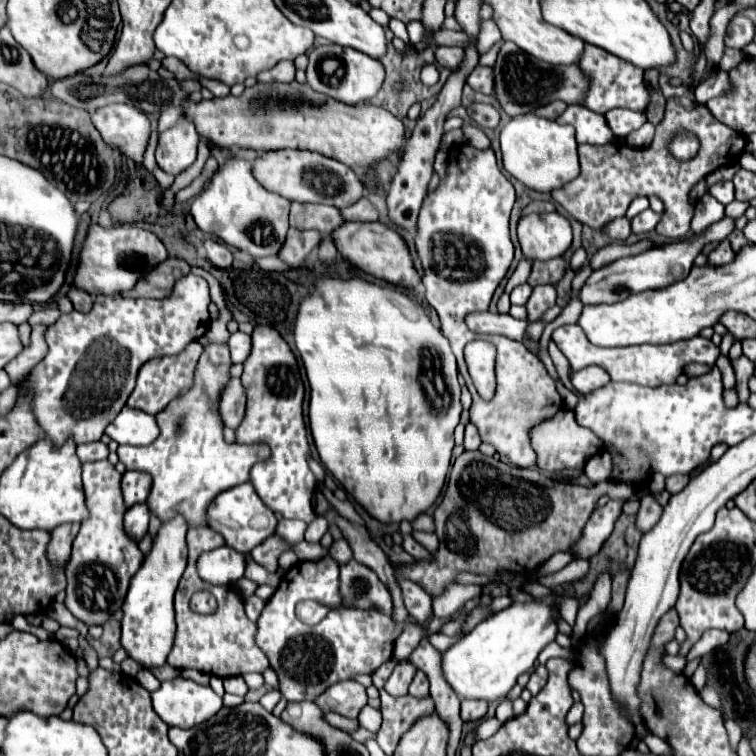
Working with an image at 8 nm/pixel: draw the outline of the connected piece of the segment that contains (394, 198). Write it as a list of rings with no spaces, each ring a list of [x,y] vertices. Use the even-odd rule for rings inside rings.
[[[468,45],[466,47],[466,59],[464,59],[464,65],[458,69],[458,71],[452,71],[450,79],[446,81],[446,85],[442,87],[436,103],[424,113],[418,117],[416,121],[416,127],[410,135],[410,139],[406,141],[404,145],[404,155],[402,155],[402,161],[400,161],[400,167],[394,175],[394,181],[392,181],[392,187],[388,191],[388,217],[390,221],[396,225],[396,227],[402,227],[402,229],[414,229],[416,227],[416,219],[418,219],[418,211],[422,207],[422,201],[428,193],[428,183],[430,183],[430,177],[434,173],[432,165],[434,165],[434,155],[440,147],[440,141],[442,141],[442,125],[444,125],[444,119],[446,115],[456,109],[460,105],[460,95],[462,95],[462,87],[466,83],[466,75],[476,67],[478,63],[478,53],[476,53],[476,45]]]

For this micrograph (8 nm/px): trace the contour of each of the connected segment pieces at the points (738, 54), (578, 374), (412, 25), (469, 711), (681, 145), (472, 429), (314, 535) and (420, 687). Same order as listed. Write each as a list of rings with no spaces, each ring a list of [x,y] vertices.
[[[724,49],[724,55],[722,55],[720,63],[718,63],[718,69],[728,71],[728,69],[732,69],[732,65],[738,65],[742,59],[744,59],[744,53],[742,53],[742,51],[736,51],[736,49]]]
[[[586,367],[580,371],[572,371],[570,383],[574,389],[600,389],[610,381],[610,377],[600,367]]]
[[[410,21],[406,27],[408,27],[408,35],[410,35],[412,45],[416,45],[418,41],[424,39],[424,27],[422,27],[420,21]]]
[[[476,699],[476,701],[462,701],[462,721],[478,721],[486,715],[486,709],[488,709],[488,703],[482,701],[482,699]]]
[[[680,135],[672,141],[670,145],[672,153],[680,159],[686,159],[686,157],[692,157],[696,155],[696,149],[698,149],[698,143],[694,143],[694,137],[688,137],[688,135]]]
[[[469,422],[468,425],[466,425],[466,435],[464,435],[464,449],[478,449],[480,443],[482,443],[482,439],[480,439],[480,435],[478,435],[476,425],[472,425],[472,423]]]
[[[316,517],[310,525],[308,525],[308,531],[306,531],[306,539],[308,541],[320,541],[322,539],[322,535],[326,533],[326,529],[328,529],[328,523],[326,523],[326,519],[322,519],[322,517]]]
[[[418,669],[412,683],[410,683],[410,695],[414,697],[428,697],[428,677]]]

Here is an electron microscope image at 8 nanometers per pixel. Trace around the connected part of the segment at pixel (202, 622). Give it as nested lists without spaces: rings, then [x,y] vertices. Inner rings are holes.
[[[190,527],[188,529],[188,565],[180,579],[176,597],[174,597],[174,609],[176,609],[176,641],[168,655],[168,663],[176,669],[196,669],[208,675],[216,677],[234,677],[244,675],[250,671],[262,673],[268,667],[268,659],[264,653],[260,653],[260,647],[256,645],[256,623],[248,621],[244,613],[244,599],[242,593],[236,589],[236,585],[210,585],[198,577],[196,561],[200,553],[212,551],[216,547],[224,545],[224,537],[220,533],[208,529],[208,527]],[[208,589],[218,599],[218,611],[212,615],[198,615],[190,609],[190,597],[200,591]]]

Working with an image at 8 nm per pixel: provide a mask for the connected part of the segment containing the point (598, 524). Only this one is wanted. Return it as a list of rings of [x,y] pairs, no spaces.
[[[608,501],[604,507],[598,507],[584,525],[580,539],[570,549],[574,553],[574,559],[590,559],[592,555],[596,555],[604,541],[610,537],[614,521],[620,513],[622,501]]]

